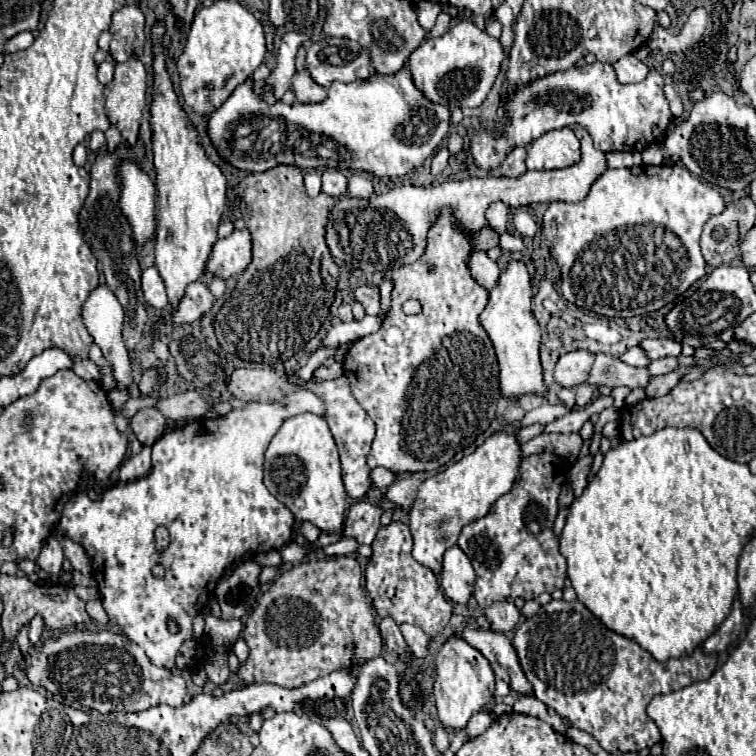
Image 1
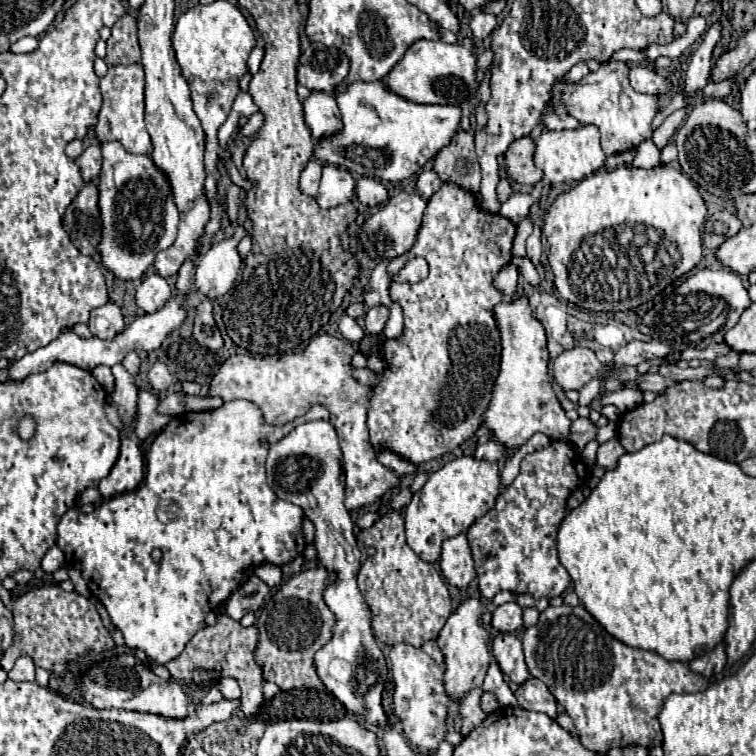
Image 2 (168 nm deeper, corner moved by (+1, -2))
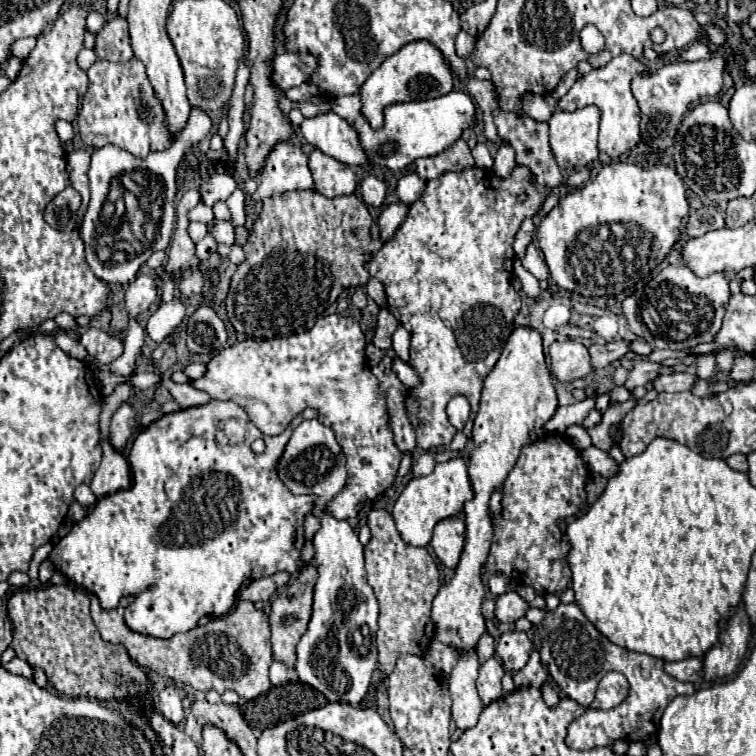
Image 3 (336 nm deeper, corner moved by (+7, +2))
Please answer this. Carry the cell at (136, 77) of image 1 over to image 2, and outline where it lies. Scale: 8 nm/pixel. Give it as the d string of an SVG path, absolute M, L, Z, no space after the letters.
M142 64L112 66L108 74L100 80L100 90L104 96L102 110L98 114L96 138L98 142L118 140L132 154L150 154L150 136L144 126L144 70Z

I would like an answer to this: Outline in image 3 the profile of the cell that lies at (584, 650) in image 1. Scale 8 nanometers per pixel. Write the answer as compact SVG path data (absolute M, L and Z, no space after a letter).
M560 604L556 610L548 612L546 618L534 628L532 644L538 646L542 654L542 664L554 678L564 696L570 696L578 704L590 704L594 700L600 678L608 670L622 670L630 682L630 694L620 708L612 710L592 710L588 708L580 718L568 726L566 744L572 750L590 750L596 746L610 746L616 740L648 740L658 732L660 716L674 696L690 696L694 686L690 682L678 682L664 672L664 662L660 658L630 652L612 644L604 638L592 622L582 614L576 604Z

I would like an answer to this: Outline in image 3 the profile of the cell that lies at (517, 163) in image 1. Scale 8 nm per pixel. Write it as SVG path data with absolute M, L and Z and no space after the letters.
M500 108L492 110L494 116L494 124L498 128L498 134L504 142L510 142L516 150L516 162L524 164L532 170L532 176L536 180L536 184L540 186L550 186L550 188L558 188L562 184L562 170L556 164L556 158L552 156L550 150L550 142L548 142L548 124L546 122L536 122L530 116L516 116L514 112L500 112Z

